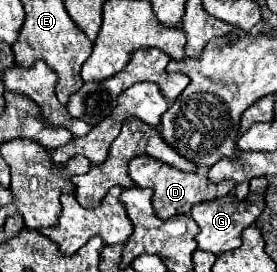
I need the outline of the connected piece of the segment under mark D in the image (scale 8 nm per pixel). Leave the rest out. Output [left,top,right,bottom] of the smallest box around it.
[129,154,235,220]

